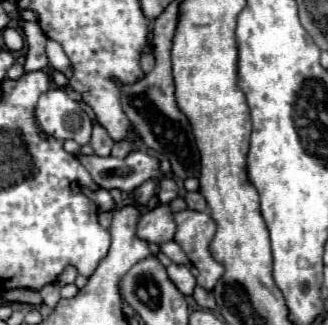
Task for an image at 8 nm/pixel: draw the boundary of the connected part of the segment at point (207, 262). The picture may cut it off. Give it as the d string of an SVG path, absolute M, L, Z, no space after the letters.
M185 209L175 213L175 223L177 223L175 241L183 247L189 261L199 269L197 285L211 291L225 271L223 265L215 261L209 251L209 245L217 231L215 221L211 219L209 213Z

